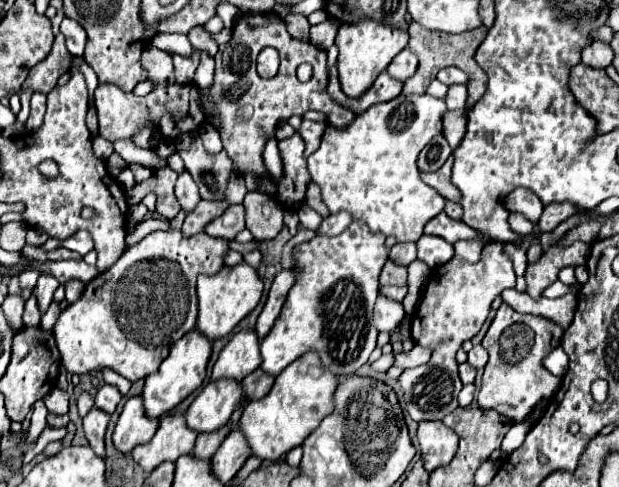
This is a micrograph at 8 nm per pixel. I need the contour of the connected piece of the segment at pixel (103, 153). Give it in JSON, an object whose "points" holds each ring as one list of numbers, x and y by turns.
{"points":[[96,136,92,139,92,148,95,156,104,161,114,152,113,144,101,136]]}

